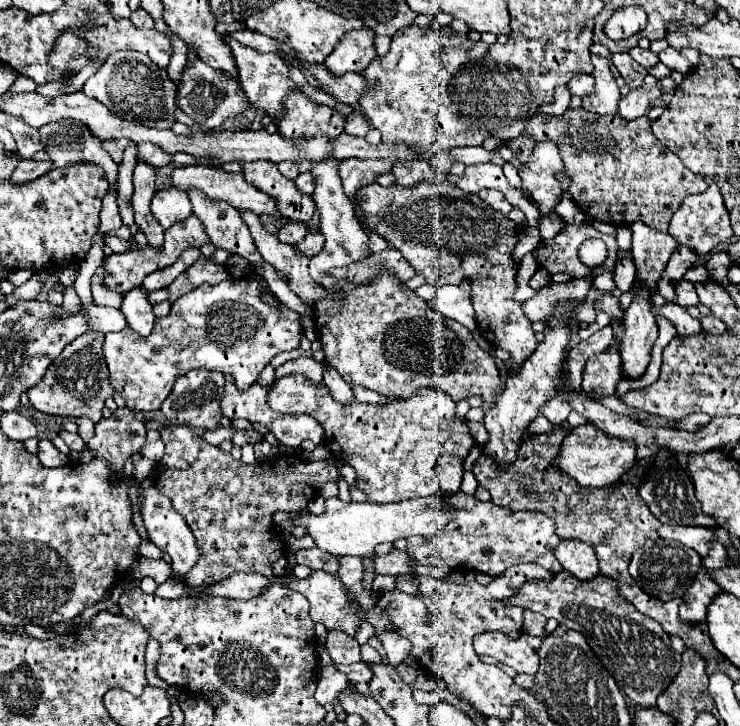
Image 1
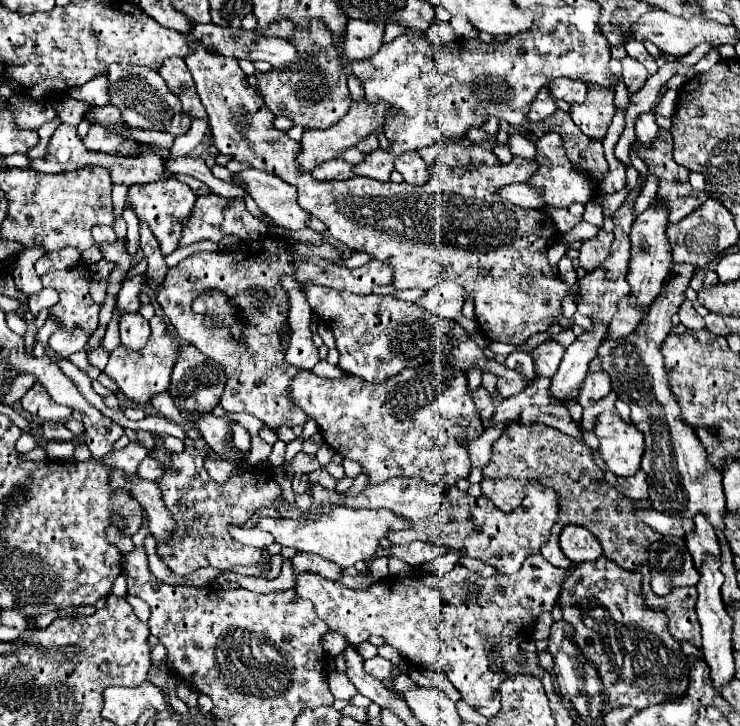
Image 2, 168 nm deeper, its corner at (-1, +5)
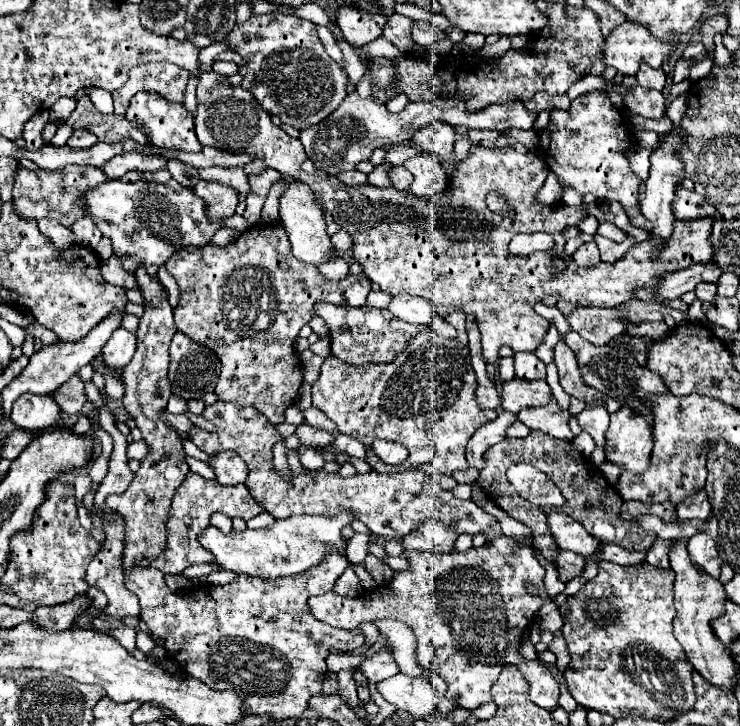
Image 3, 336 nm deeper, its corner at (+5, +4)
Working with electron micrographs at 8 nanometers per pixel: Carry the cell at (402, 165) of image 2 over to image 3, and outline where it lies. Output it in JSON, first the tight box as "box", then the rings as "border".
{"box":[404,152,448,196],"border":[[[426,152],[418,154],[416,158],[408,158],[404,162],[404,168],[410,170],[414,176],[414,180],[408,188],[410,194],[434,196],[434,194],[442,192],[448,184],[448,178],[446,178],[444,170],[440,168],[438,160],[434,156],[428,156]]]}

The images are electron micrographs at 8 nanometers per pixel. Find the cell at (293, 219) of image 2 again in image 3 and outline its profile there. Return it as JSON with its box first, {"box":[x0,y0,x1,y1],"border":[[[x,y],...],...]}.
{"box":[278,180,334,264],"border":[[[278,180],[278,184],[286,184],[280,196],[280,224],[286,228],[286,234],[292,244],[292,254],[308,264],[320,264],[324,262],[332,252],[334,246],[330,244],[330,238],[326,234],[326,222],[324,222],[324,210],[314,202],[312,190],[302,182],[286,182]]]}

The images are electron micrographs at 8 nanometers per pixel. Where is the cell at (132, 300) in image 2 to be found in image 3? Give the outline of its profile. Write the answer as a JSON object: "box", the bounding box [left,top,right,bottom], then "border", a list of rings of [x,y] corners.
{"box":[2,310,122,416],"border":[[[112,310],[92,332],[88,332],[88,336],[84,336],[80,342],[72,342],[72,344],[56,344],[56,346],[42,346],[38,352],[32,354],[28,366],[22,370],[20,376],[16,376],[4,390],[2,390],[2,406],[4,406],[4,416],[10,416],[12,404],[14,400],[24,394],[24,392],[32,392],[32,394],[50,394],[54,392],[58,386],[62,386],[68,378],[72,378],[74,374],[80,372],[82,366],[86,366],[96,354],[100,354],[100,350],[104,348],[104,344],[108,342],[110,334],[120,328],[122,324],[122,312],[120,310]]]}

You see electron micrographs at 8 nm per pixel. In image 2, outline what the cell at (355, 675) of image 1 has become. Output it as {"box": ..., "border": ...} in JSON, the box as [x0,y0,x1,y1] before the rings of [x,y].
{"box":[364,655,392,681],"border":[[[376,655],[374,659],[364,661],[364,671],[366,671],[368,675],[372,675],[372,677],[376,677],[376,679],[384,681],[384,679],[386,679],[386,677],[390,677],[390,673],[392,673],[392,663]]]}

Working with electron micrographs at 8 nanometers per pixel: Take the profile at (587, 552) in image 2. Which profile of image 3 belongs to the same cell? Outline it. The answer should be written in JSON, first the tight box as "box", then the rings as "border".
{"box":[548,512,600,558],"border":[[[550,512],[548,514],[548,526],[550,526],[550,532],[552,532],[560,550],[570,550],[570,552],[576,552],[576,554],[588,558],[600,546],[600,542],[594,536],[590,536],[582,528],[580,522],[572,520],[566,514]]]}

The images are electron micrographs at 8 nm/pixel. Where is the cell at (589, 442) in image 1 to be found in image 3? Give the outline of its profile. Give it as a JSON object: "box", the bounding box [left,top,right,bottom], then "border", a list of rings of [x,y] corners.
{"box":[606,406,652,474],"border":[[[622,406],[610,414],[610,426],[606,430],[606,462],[618,464],[628,472],[642,474],[650,464],[652,430],[638,412]]]}

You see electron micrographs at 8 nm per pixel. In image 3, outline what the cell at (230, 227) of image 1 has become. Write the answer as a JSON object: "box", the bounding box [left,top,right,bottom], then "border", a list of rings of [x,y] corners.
{"box":[168,160,200,188],"border":[[[168,160],[168,170],[170,170],[172,178],[174,178],[178,184],[182,184],[184,188],[194,188],[196,182],[200,180],[196,168],[186,166],[186,164],[180,164],[178,160]]]}

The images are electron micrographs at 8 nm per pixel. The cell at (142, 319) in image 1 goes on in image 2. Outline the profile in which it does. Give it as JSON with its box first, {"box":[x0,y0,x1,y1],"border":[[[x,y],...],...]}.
{"box":[120,313,150,351],"border":[[[128,313],[120,317],[120,339],[130,351],[138,351],[150,337],[150,325],[140,313]]]}

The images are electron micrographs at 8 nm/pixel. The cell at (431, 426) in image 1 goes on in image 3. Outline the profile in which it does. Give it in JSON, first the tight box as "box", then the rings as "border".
{"box":[312,328,486,476],"border":[[[432,328],[422,332],[408,344],[408,352],[396,356],[392,364],[364,364],[364,368],[356,368],[344,364],[336,356],[328,356],[320,368],[318,380],[312,384],[312,406],[322,410],[332,422],[336,422],[338,430],[352,438],[380,438],[398,442],[408,450],[406,462],[398,466],[384,464],[376,454],[368,454],[366,462],[376,472],[402,472],[412,466],[432,464],[440,474],[452,476],[456,470],[466,470],[466,442],[470,436],[486,422],[486,416],[476,404],[474,398],[476,376],[470,366],[468,348],[464,348],[458,340],[442,338]]]}

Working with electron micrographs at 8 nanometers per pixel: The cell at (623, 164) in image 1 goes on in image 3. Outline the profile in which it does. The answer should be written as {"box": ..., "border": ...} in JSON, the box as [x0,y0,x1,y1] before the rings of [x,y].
{"box":[672,184,718,220],"border":[[[682,184],[676,186],[676,198],[672,202],[672,208],[674,208],[674,214],[676,214],[678,220],[718,216],[716,208],[712,204],[708,204],[700,194],[682,188]]]}

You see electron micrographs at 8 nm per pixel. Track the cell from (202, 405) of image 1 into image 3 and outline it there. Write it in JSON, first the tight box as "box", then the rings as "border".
{"box":[168,332,220,400],"border":[[[176,332],[170,342],[170,368],[168,368],[168,380],[172,384],[172,394],[182,400],[200,400],[204,394],[214,392],[216,382],[220,374],[220,362],[216,354],[212,354],[202,344],[196,344],[182,332]]]}

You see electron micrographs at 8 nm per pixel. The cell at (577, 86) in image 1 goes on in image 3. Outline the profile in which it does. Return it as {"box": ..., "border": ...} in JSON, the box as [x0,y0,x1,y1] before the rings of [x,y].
{"box":[524,92,570,112],"border":[[[536,92],[536,96],[532,96],[530,100],[524,102],[524,106],[532,112],[542,112],[542,110],[554,110],[554,108],[562,108],[568,110],[570,108],[570,98],[566,94],[562,96],[548,96],[544,92]]]}

